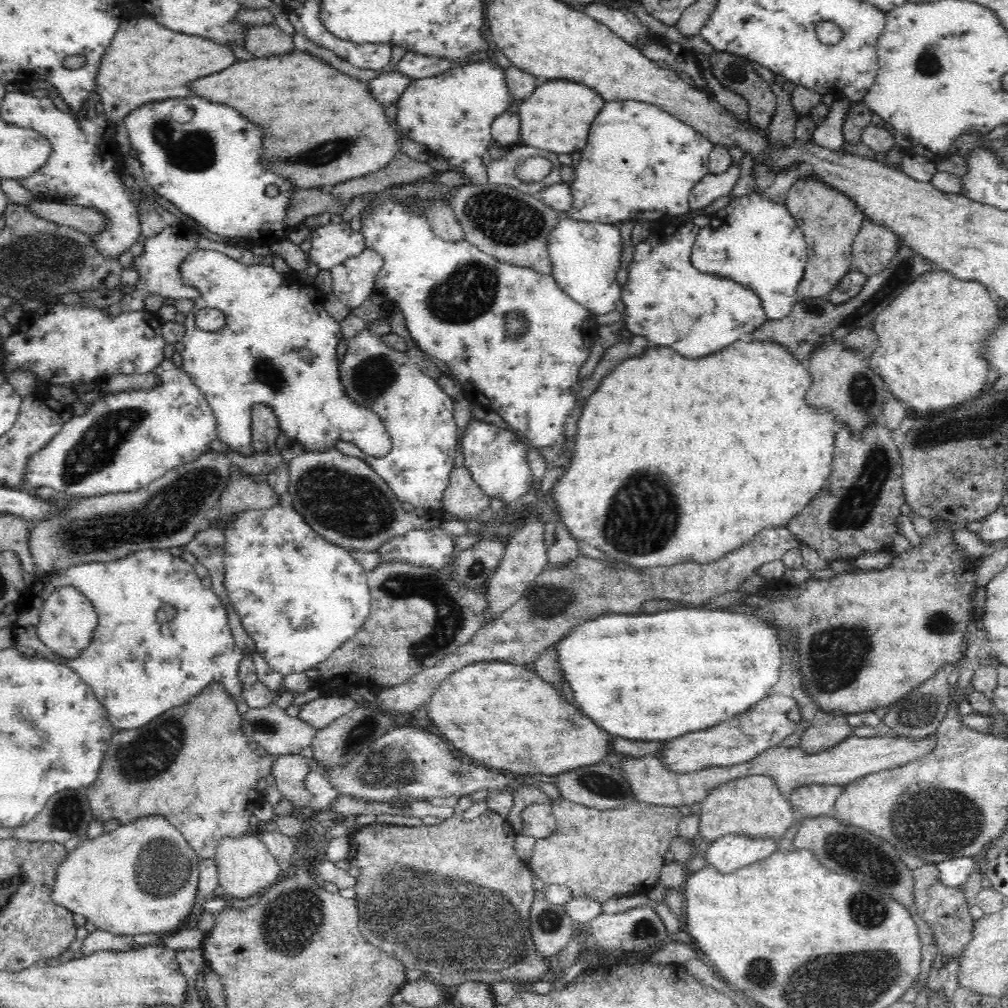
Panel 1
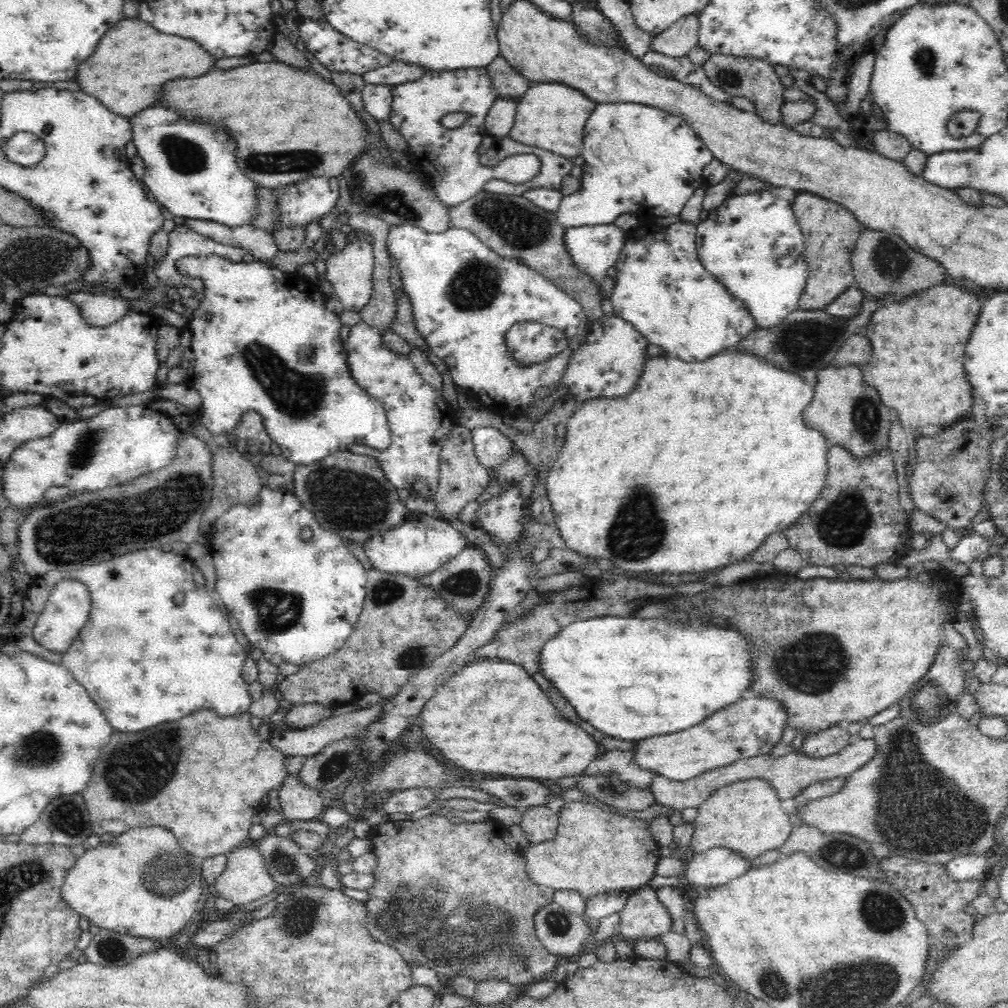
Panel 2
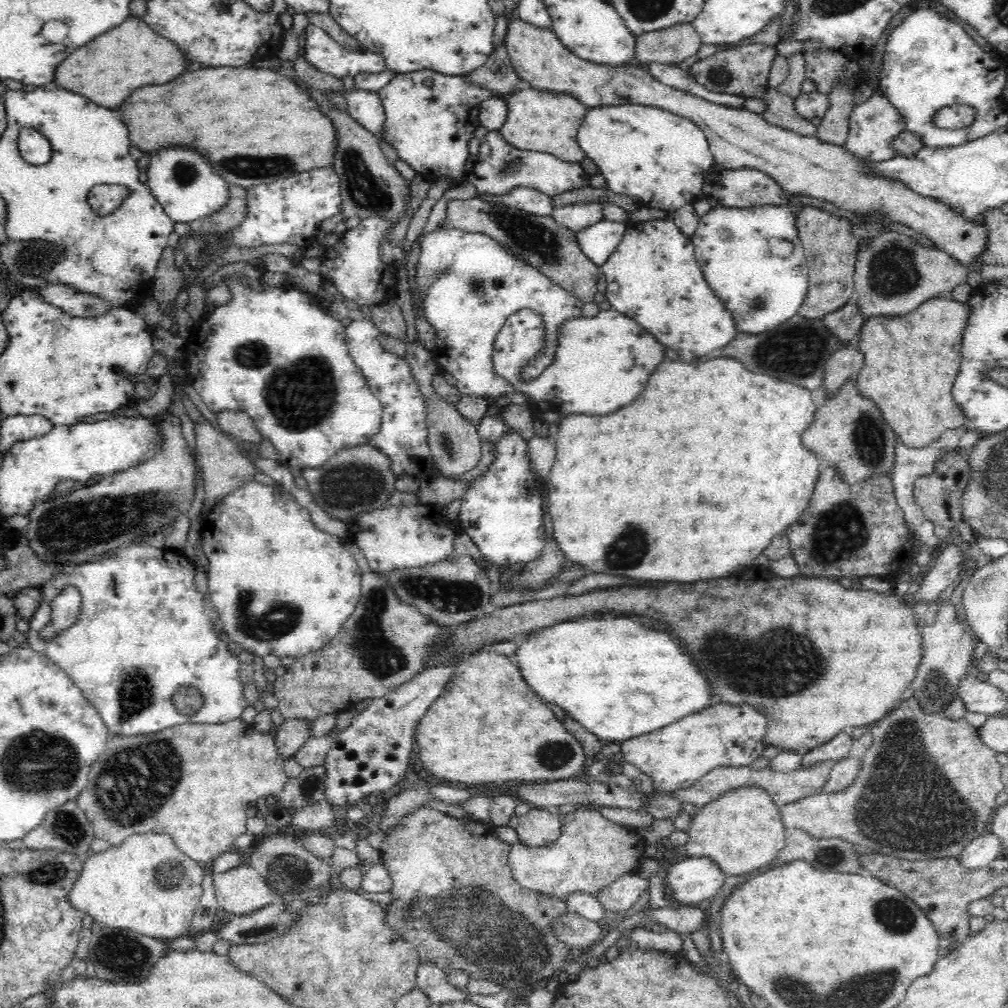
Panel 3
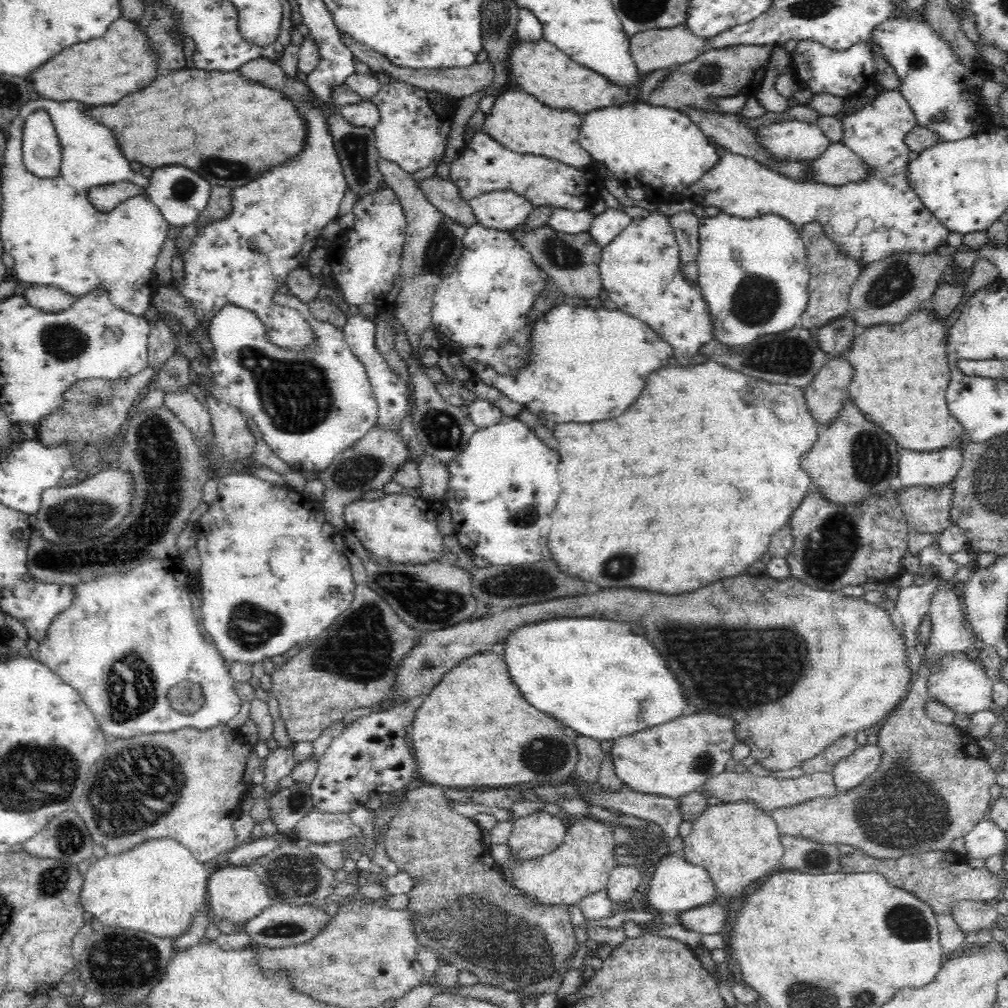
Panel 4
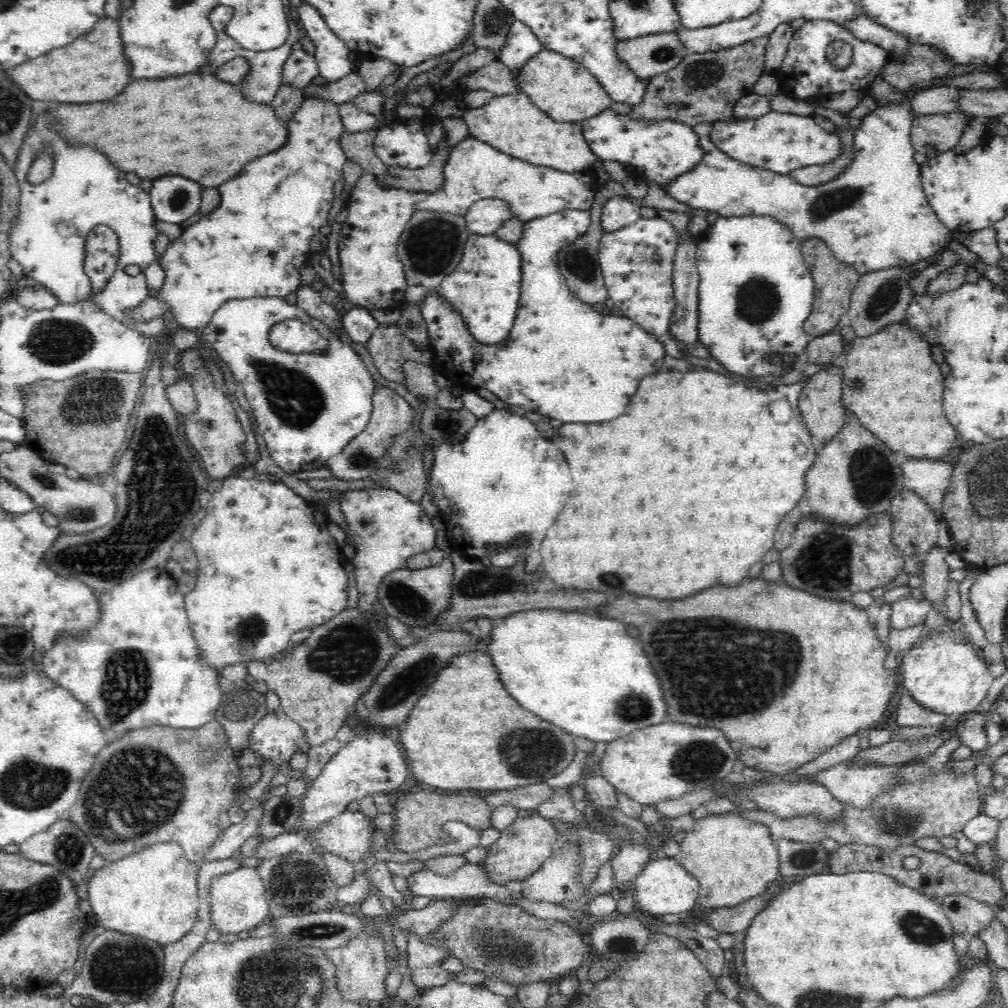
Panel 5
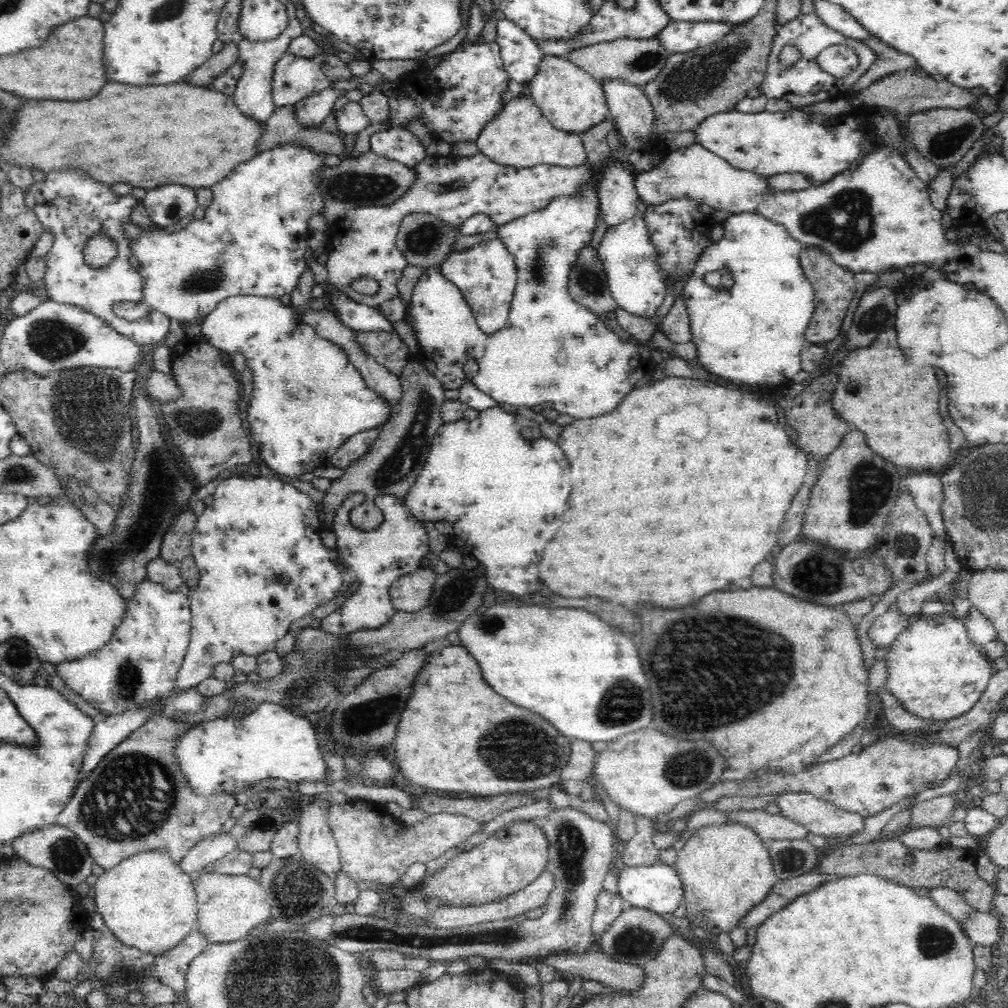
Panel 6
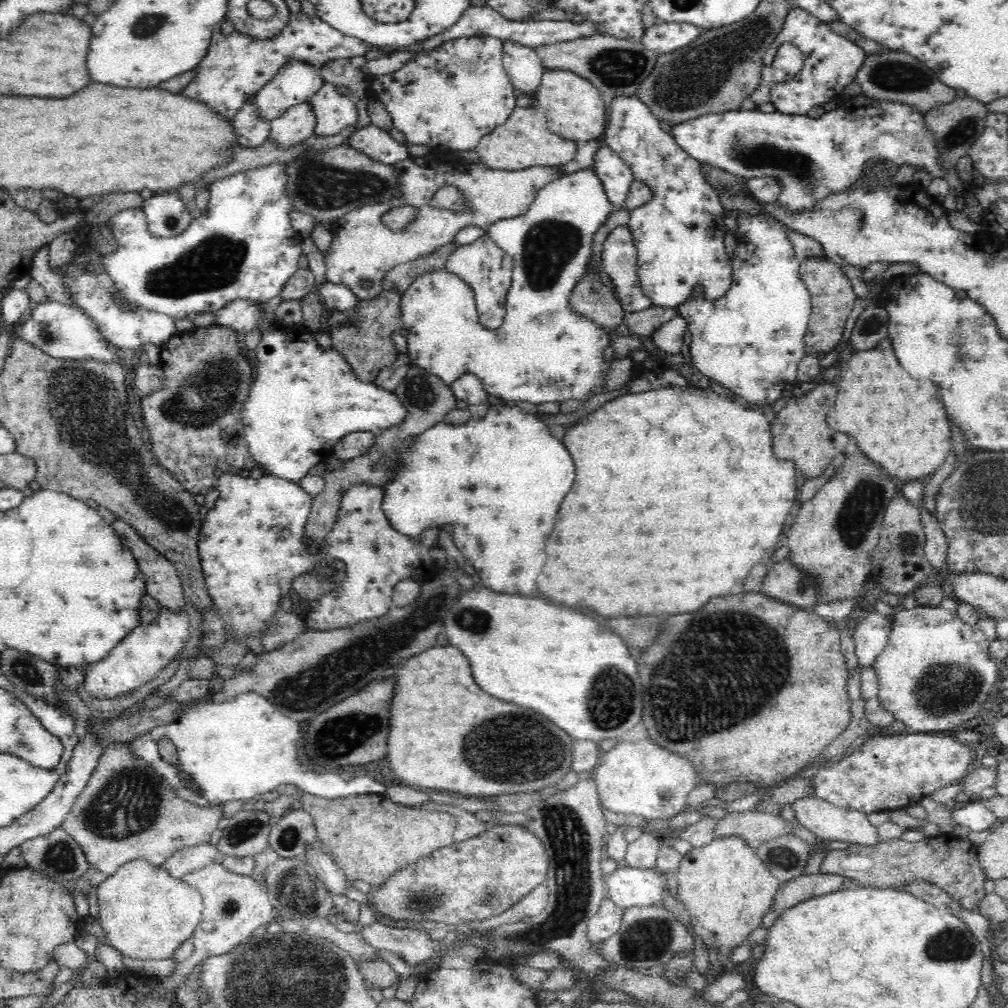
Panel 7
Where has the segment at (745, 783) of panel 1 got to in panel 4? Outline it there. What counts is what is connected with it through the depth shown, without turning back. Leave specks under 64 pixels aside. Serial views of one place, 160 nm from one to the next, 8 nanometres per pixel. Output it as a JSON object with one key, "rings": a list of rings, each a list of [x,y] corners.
{"rings":[[[750,799],[709,806],[692,823],[690,834],[683,840],[681,855],[689,864],[708,870],[717,896],[742,896],[752,882],[760,883],[774,873],[784,855],[778,825],[769,811]]]}

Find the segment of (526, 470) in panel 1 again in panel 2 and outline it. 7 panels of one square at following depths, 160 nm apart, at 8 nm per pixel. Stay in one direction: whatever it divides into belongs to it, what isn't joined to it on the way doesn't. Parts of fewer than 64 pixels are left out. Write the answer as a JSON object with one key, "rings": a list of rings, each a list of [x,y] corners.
{"rings":[[[496,427],[474,428],[471,437],[477,461],[489,472],[496,472],[517,451],[513,442]]]}

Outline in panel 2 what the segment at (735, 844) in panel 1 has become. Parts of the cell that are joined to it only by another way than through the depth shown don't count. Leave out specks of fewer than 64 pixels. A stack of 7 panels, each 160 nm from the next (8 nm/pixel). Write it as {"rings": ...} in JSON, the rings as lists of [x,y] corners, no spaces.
{"rings":[[[720,846],[694,854],[686,866],[683,882],[687,888],[708,890],[743,876],[751,868],[751,861],[730,848]]]}

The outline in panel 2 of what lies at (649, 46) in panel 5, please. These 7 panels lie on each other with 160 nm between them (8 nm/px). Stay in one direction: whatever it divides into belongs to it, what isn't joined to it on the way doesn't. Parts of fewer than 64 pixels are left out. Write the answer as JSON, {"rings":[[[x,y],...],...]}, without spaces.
{"rings":[[[700,14],[681,16],[668,30],[654,35],[650,50],[660,52],[667,57],[686,56],[698,47]]]}

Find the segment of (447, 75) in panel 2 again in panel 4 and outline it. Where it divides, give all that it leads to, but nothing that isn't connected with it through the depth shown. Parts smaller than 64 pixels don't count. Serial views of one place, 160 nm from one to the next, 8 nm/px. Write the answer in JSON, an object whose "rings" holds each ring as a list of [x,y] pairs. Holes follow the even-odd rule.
{"rings":[[[391,79],[388,84],[381,85],[371,101],[381,114],[378,124],[373,128],[380,157],[395,162],[409,173],[428,168],[432,164],[438,166],[442,162],[457,111],[456,98],[420,89],[406,81]],[[448,98],[451,98],[451,104]]]}

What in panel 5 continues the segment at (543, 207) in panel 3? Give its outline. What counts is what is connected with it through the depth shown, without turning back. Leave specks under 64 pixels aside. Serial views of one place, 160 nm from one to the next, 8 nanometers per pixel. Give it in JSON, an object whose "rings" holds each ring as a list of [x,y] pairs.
{"rings":[[[485,198],[474,202],[465,214],[470,234],[491,235],[512,218],[510,204],[498,198]]]}

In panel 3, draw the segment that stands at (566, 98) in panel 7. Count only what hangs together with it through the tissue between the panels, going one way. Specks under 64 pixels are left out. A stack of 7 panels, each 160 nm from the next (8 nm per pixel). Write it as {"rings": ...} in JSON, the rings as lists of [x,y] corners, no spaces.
{"rings":[[[518,16],[508,21],[503,43],[520,80],[528,82],[532,88],[568,93],[588,109],[602,105],[643,104],[676,113],[697,124],[704,132],[717,166],[726,170],[753,168],[773,178],[786,192],[820,198],[855,214],[881,214],[887,217],[887,222],[898,222],[924,234],[934,242],[934,248],[947,252],[964,266],[977,270],[982,265],[980,256],[988,246],[989,234],[984,223],[966,219],[938,199],[918,195],[900,180],[874,175],[868,171],[868,160],[856,157],[844,145],[827,144],[817,134],[802,136],[770,124],[761,114],[744,107],[716,104],[680,91],[655,79],[638,64],[612,67],[580,58],[562,44],[552,28],[538,28]]]}

